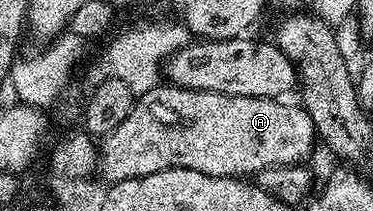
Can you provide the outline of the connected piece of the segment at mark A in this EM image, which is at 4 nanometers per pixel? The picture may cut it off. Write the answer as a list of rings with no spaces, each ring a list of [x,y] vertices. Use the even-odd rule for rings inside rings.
[[[159,84],[137,95],[132,112],[128,112],[124,124],[101,139],[96,170],[99,175],[102,173],[101,181],[106,184],[143,178],[168,168],[188,168],[221,178],[242,178],[254,176],[258,171],[272,169],[273,166],[305,163],[305,158],[314,150],[314,142],[314,125],[301,105],[289,106],[286,100],[277,98],[228,96],[220,92],[182,90],[178,86]]]

